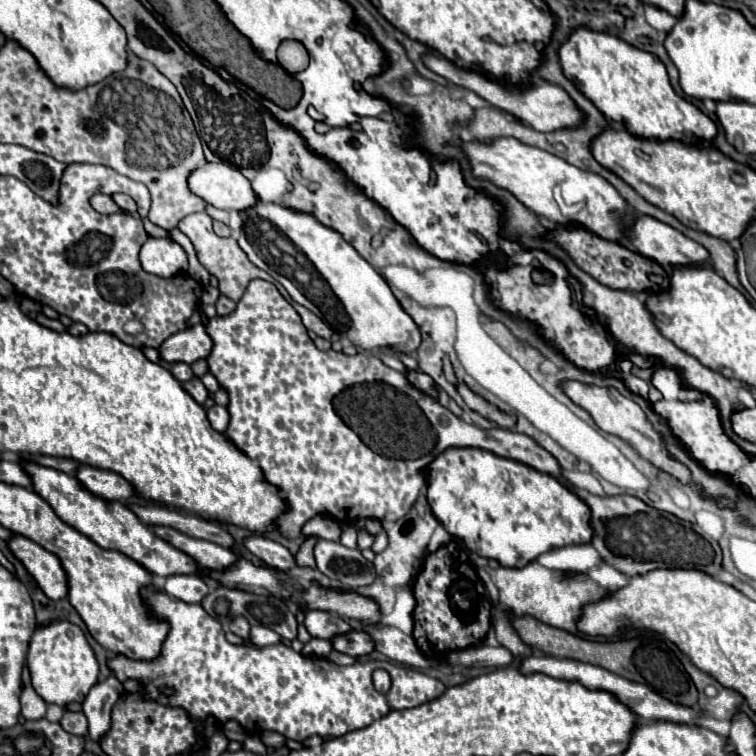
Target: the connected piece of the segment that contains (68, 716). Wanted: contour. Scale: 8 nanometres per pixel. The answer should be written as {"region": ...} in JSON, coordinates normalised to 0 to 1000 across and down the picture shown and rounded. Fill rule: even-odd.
{"region":[[[85,940],[85,948],[82,948],[79,959],[82,959],[90,970],[95,970],[95,972],[108,972],[108,975],[116,972],[116,954],[114,954],[114,946],[111,946],[111,943]]]}

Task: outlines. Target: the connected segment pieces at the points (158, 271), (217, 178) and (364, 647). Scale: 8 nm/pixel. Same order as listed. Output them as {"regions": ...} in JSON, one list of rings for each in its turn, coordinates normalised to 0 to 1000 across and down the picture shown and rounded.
{"regions":[[[[198,313],[188,324],[185,351],[193,361],[209,364],[209,366],[230,366],[235,361],[249,358],[249,340],[233,319]]],[[[270,213],[251,229],[249,250],[288,276],[320,279],[339,269],[339,255],[331,239],[307,218],[296,213]]],[[[463,835],[463,837],[447,840],[439,845],[439,853],[444,861],[466,866],[466,869],[479,869],[479,866],[487,866],[489,861],[495,861],[495,851],[492,851],[489,840],[479,837],[479,835]]]]}

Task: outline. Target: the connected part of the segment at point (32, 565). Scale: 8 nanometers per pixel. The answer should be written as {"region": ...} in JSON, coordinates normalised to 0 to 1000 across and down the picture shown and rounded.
{"region":[[[29,708],[13,713],[11,721],[66,792],[77,795],[90,787],[90,761],[71,731],[61,729],[58,724]]]}

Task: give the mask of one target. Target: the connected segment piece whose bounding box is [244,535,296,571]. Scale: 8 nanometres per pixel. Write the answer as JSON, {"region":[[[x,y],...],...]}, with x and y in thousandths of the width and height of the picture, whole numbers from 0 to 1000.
{"region":[[[333,708],[323,713],[323,724],[339,734],[349,747],[368,753],[368,755],[381,755],[386,750],[392,750],[389,737],[384,734],[384,729],[378,724],[373,724],[370,718],[347,710],[347,708]]]}

